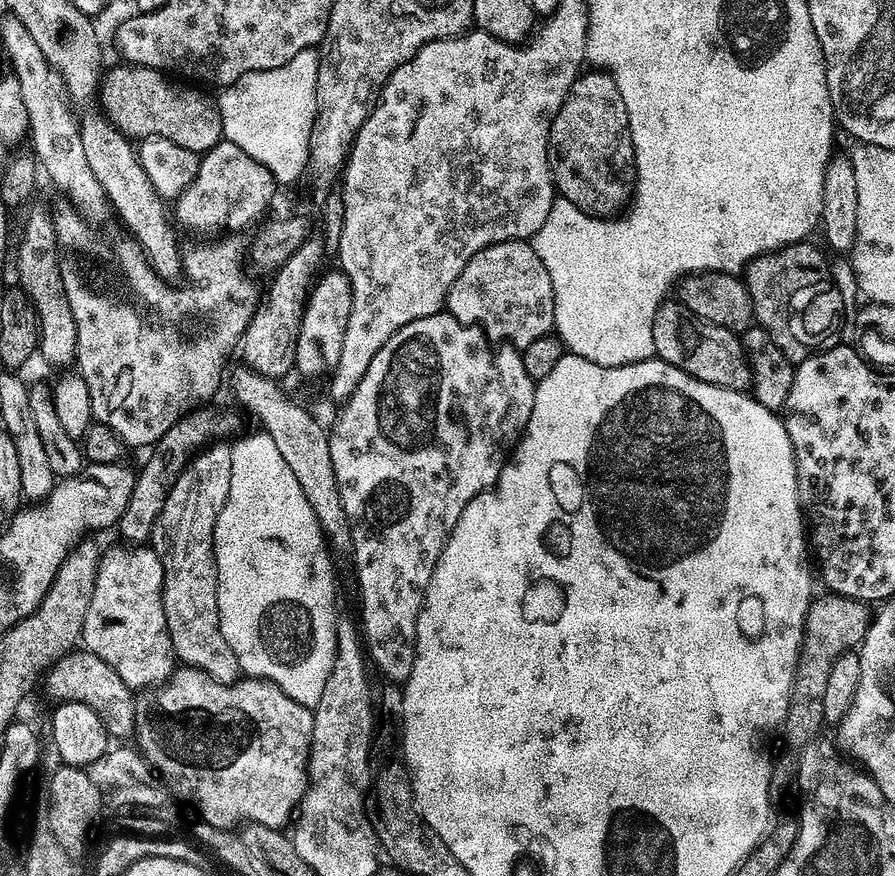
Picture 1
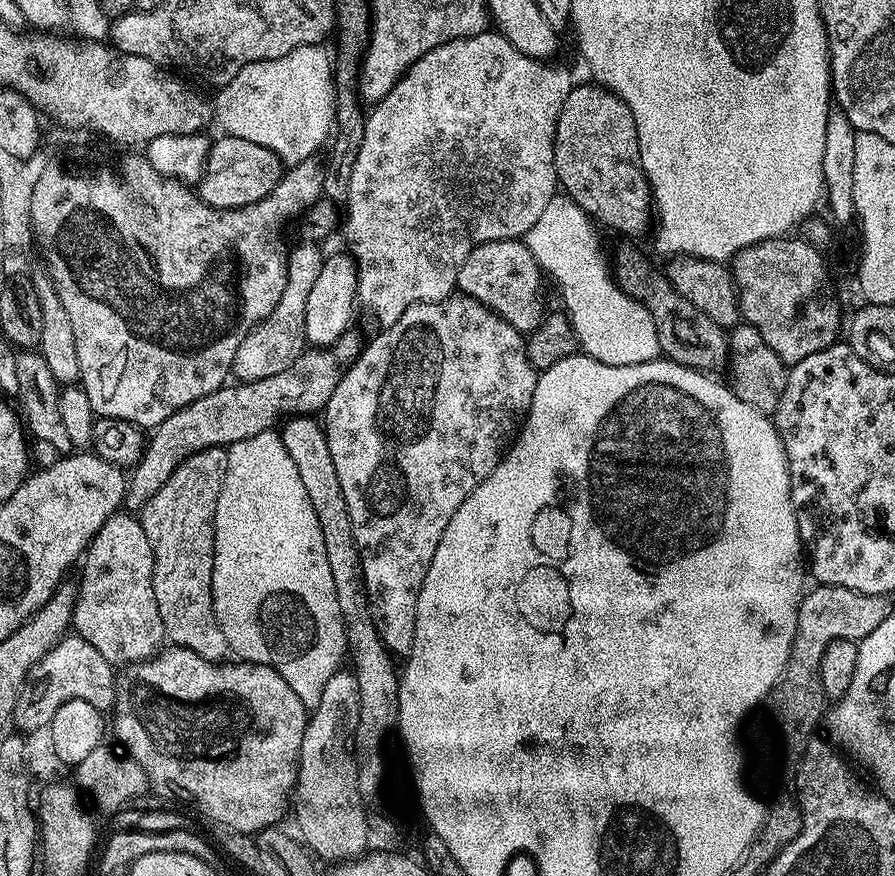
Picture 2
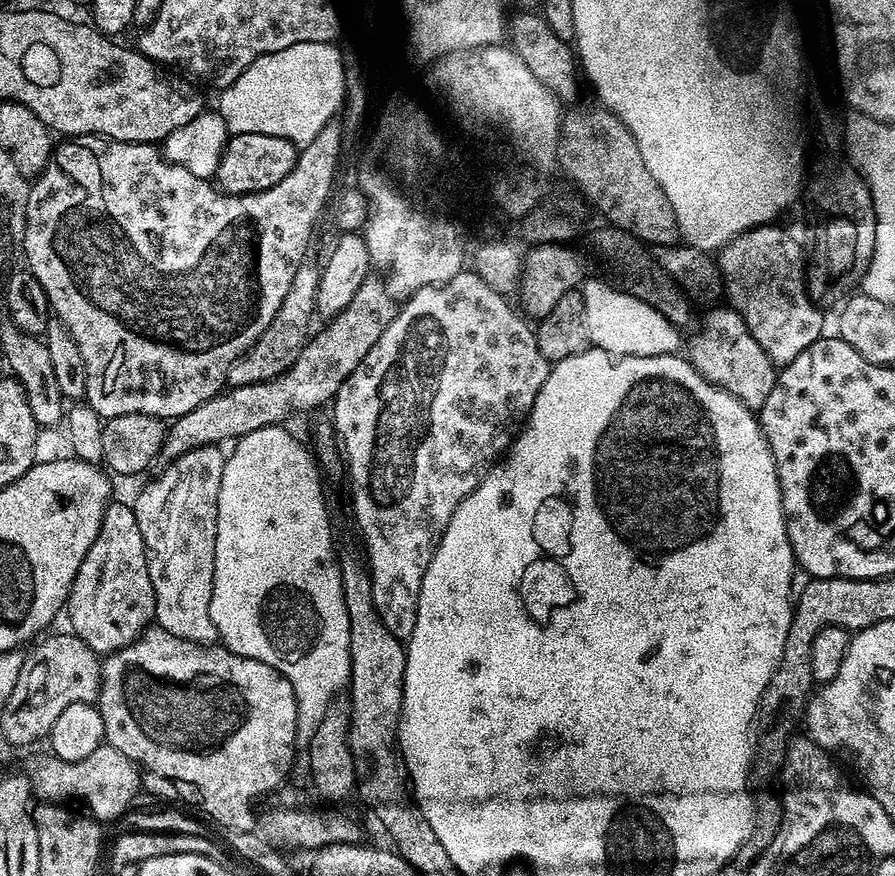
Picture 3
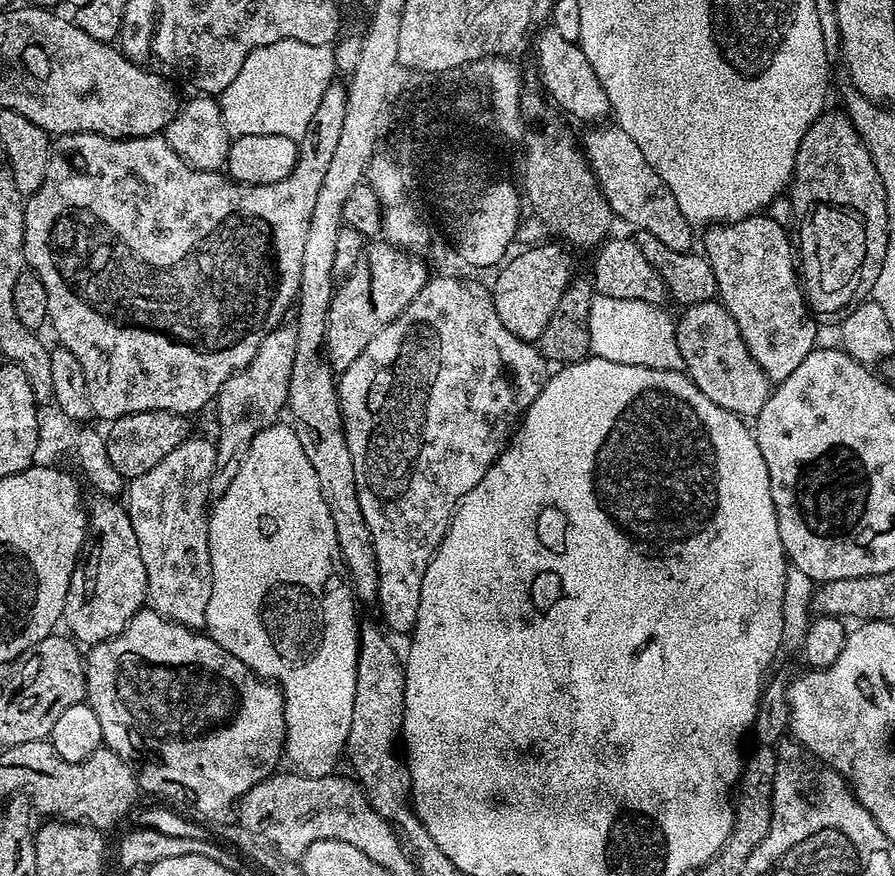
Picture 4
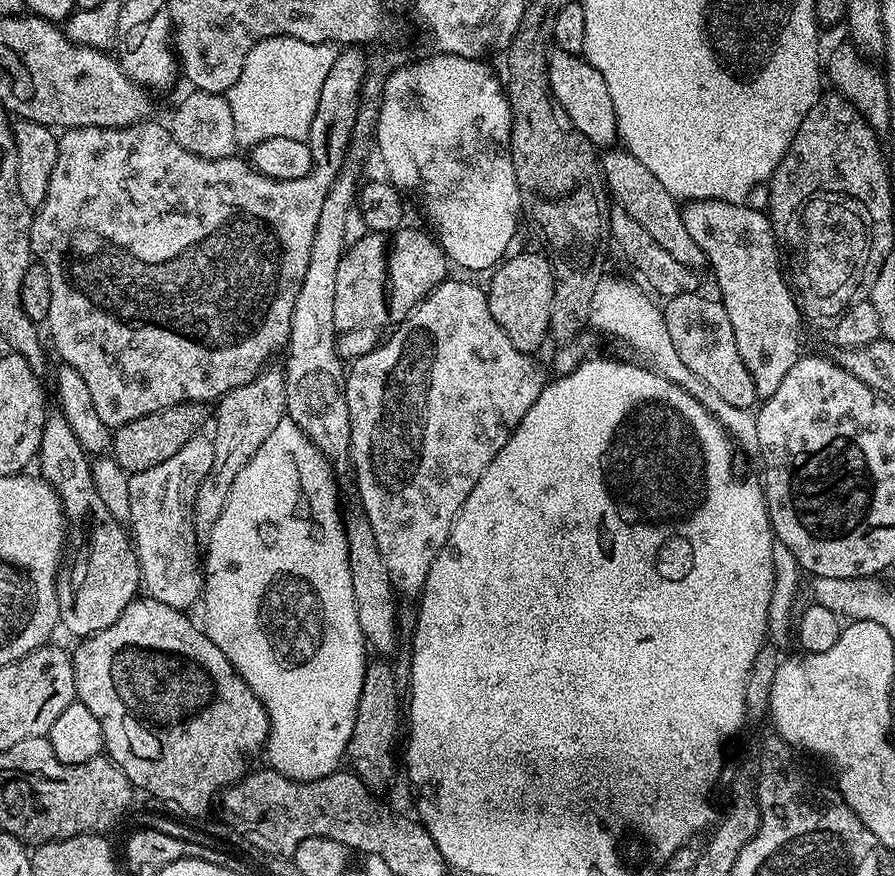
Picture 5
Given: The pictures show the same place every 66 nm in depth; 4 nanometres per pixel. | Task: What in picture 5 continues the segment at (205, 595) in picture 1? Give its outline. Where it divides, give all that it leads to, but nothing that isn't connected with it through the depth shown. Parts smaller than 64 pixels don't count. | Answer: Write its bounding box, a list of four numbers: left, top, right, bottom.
[128,434,214,610]

